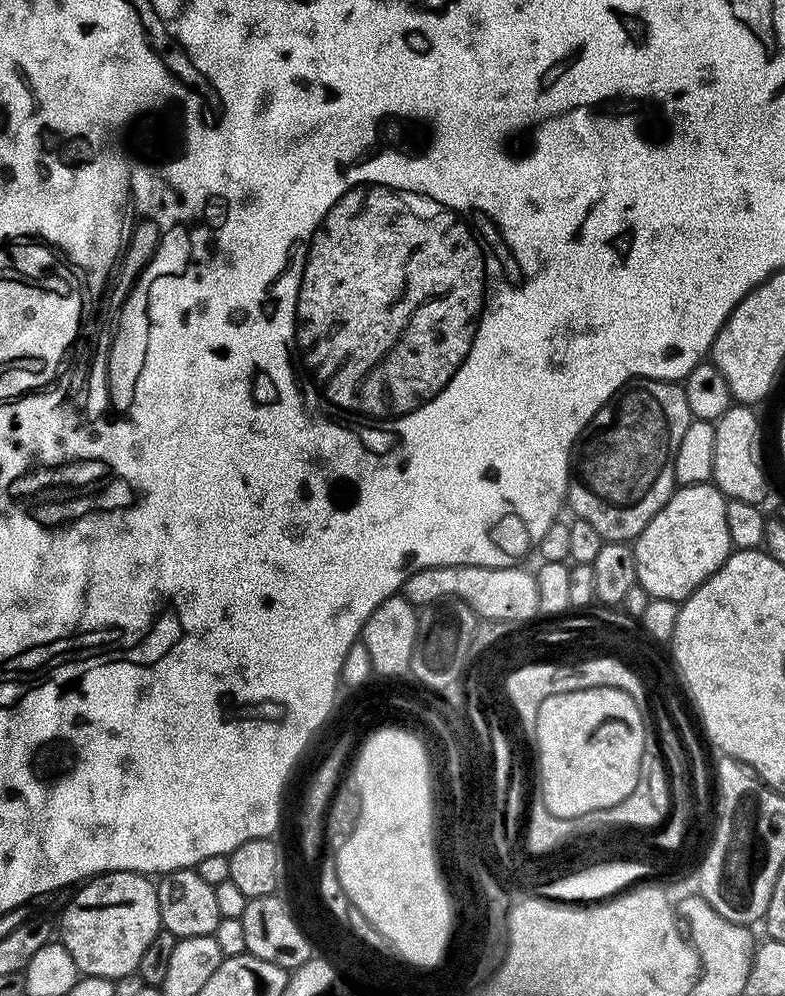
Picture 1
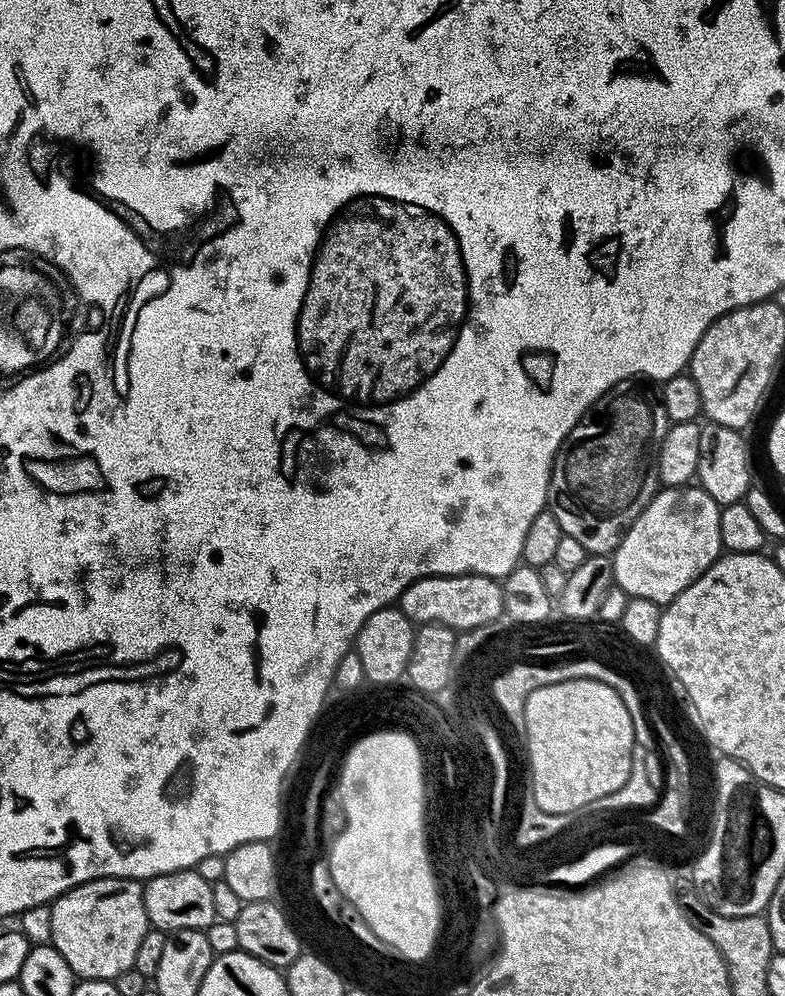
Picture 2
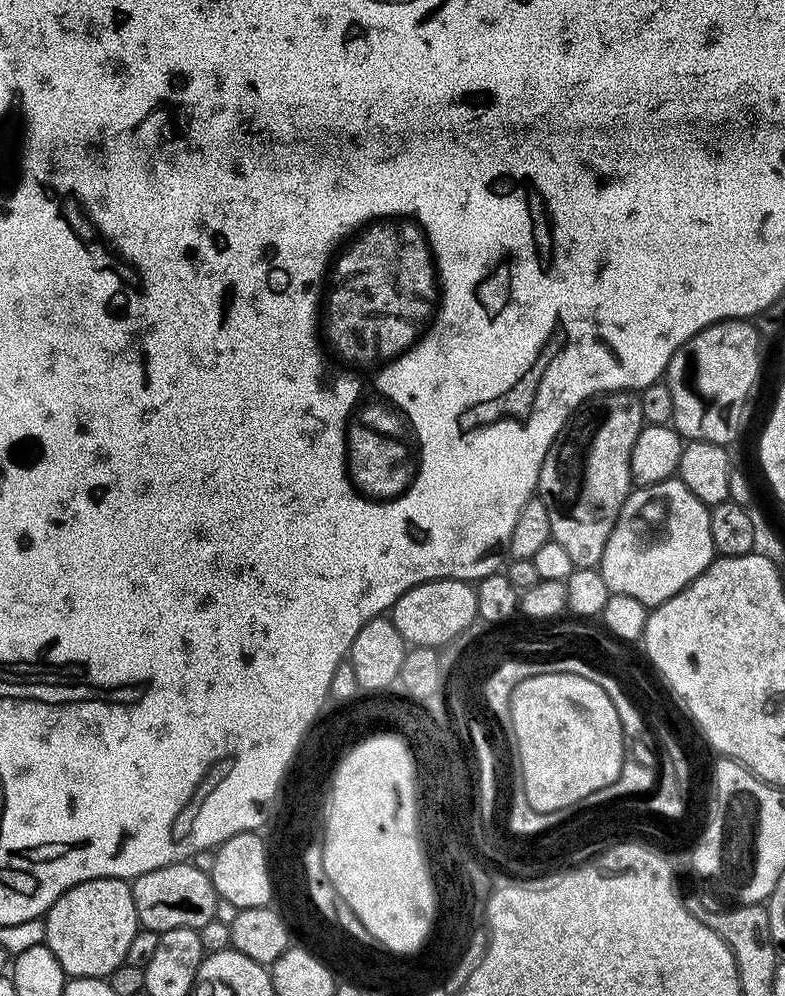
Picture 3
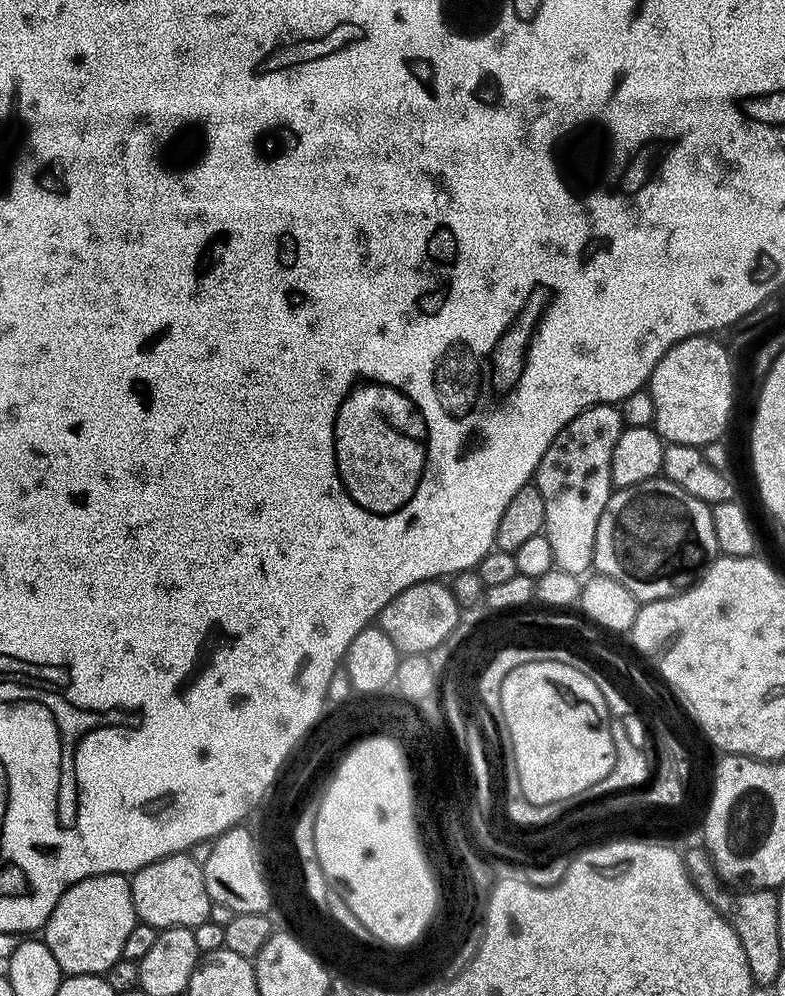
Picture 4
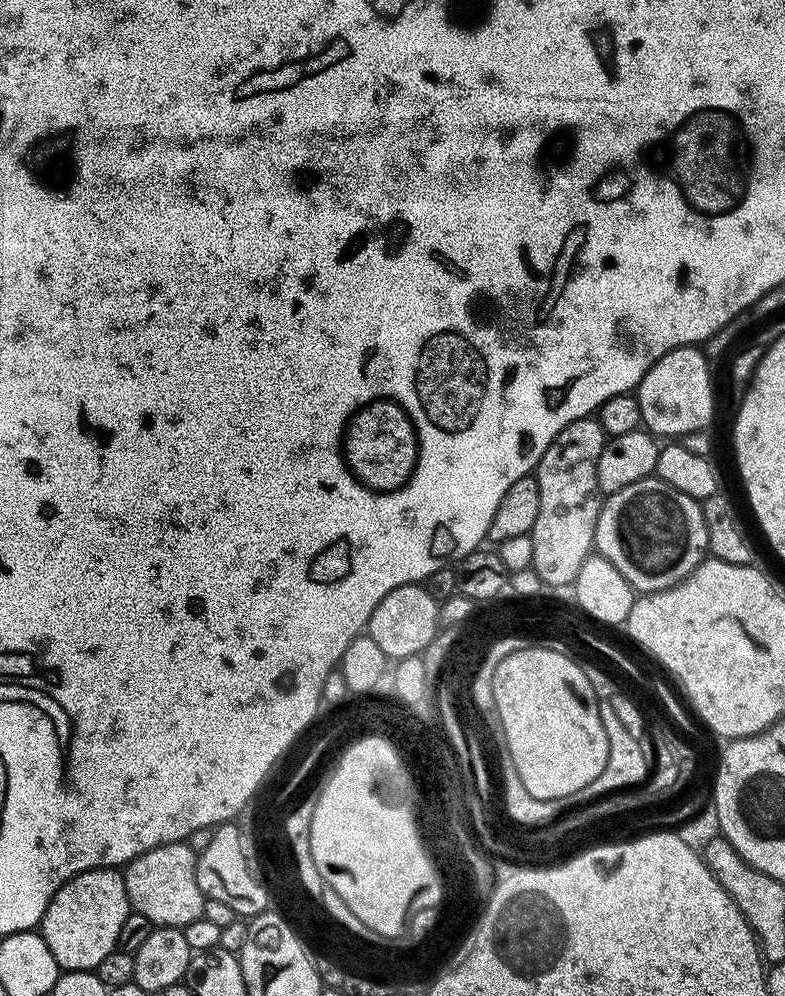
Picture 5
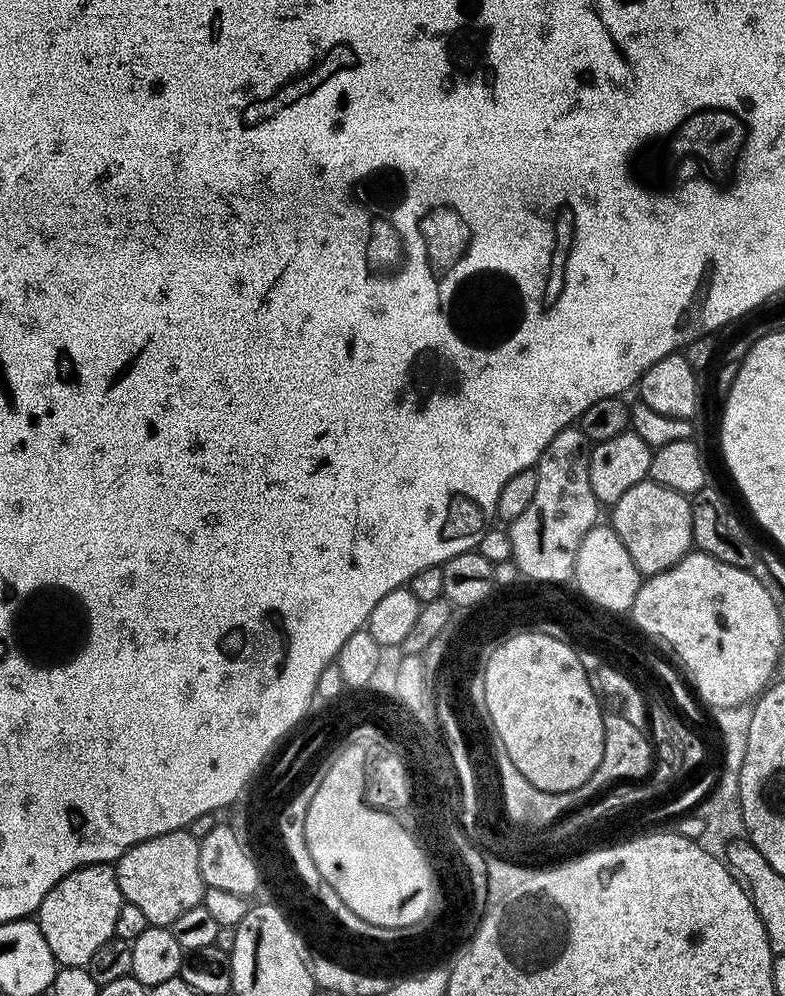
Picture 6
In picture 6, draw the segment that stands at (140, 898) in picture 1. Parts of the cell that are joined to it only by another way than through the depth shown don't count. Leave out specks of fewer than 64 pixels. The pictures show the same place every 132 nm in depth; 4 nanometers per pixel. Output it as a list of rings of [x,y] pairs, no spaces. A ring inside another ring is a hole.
[[[111,863],[87,864],[63,876],[38,905],[38,923],[57,965],[66,968],[88,965],[94,950],[115,937],[121,903],[116,869]]]

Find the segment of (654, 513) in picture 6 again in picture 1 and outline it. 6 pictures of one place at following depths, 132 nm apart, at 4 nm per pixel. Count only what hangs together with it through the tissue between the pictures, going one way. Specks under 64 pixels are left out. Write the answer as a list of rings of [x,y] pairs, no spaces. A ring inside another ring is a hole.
[[[690,484],[677,487],[671,498],[634,541],[636,582],[649,598],[683,602],[726,562],[733,551],[726,530],[728,500],[716,485]]]

